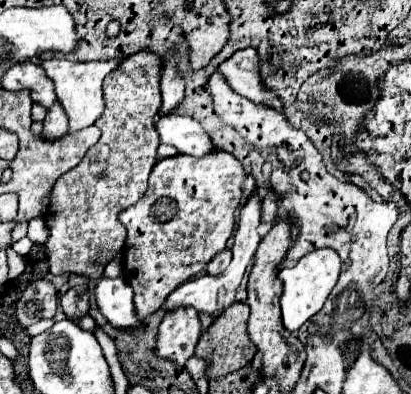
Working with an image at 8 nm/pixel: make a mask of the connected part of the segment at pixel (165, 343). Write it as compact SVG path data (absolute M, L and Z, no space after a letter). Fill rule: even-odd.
M173 309L173 313L167 313L161 321L155 351L159 357L183 367L185 361L195 353L199 335L201 321L195 309Z

